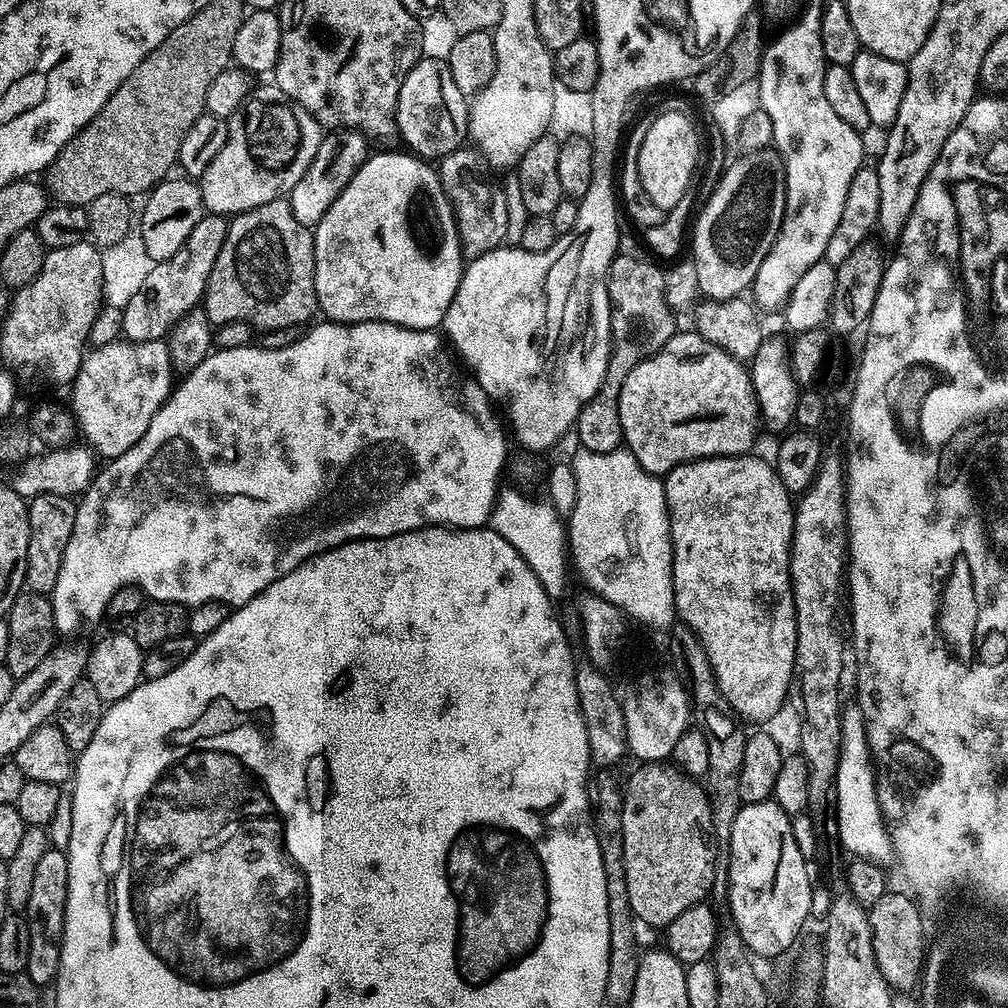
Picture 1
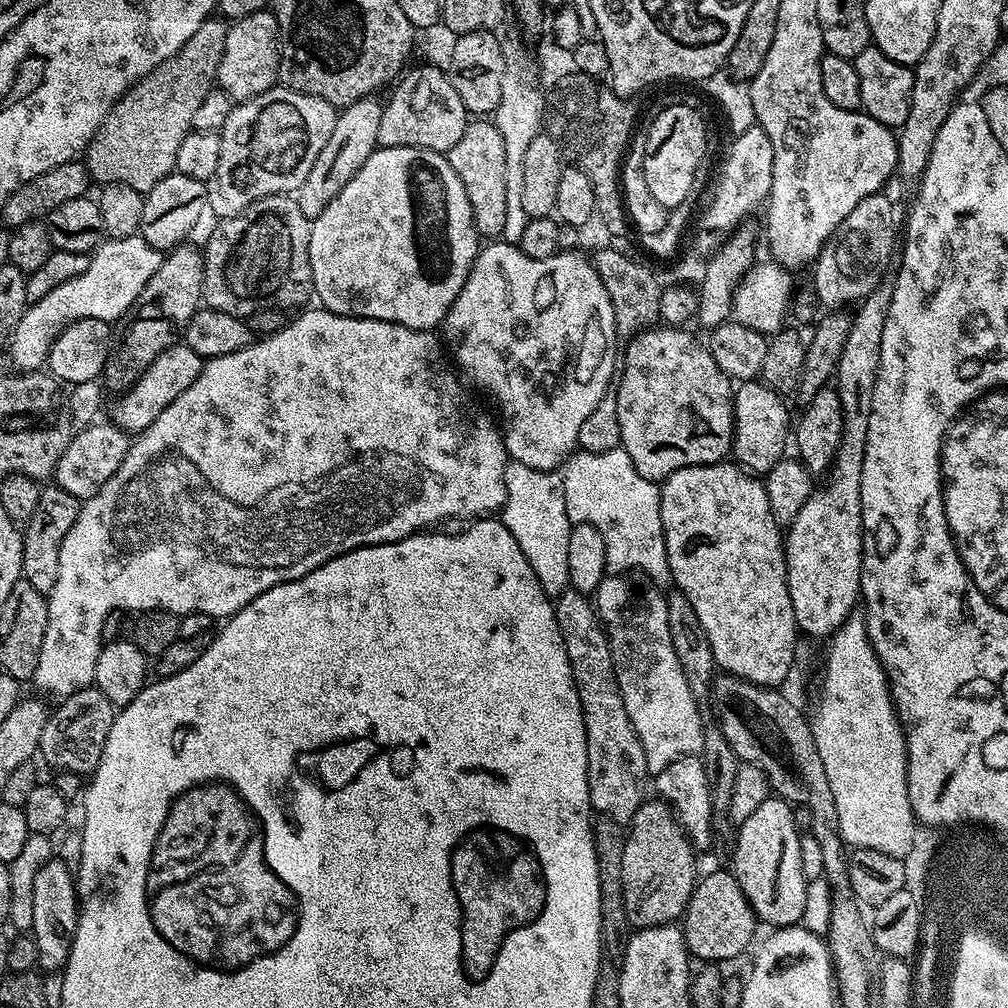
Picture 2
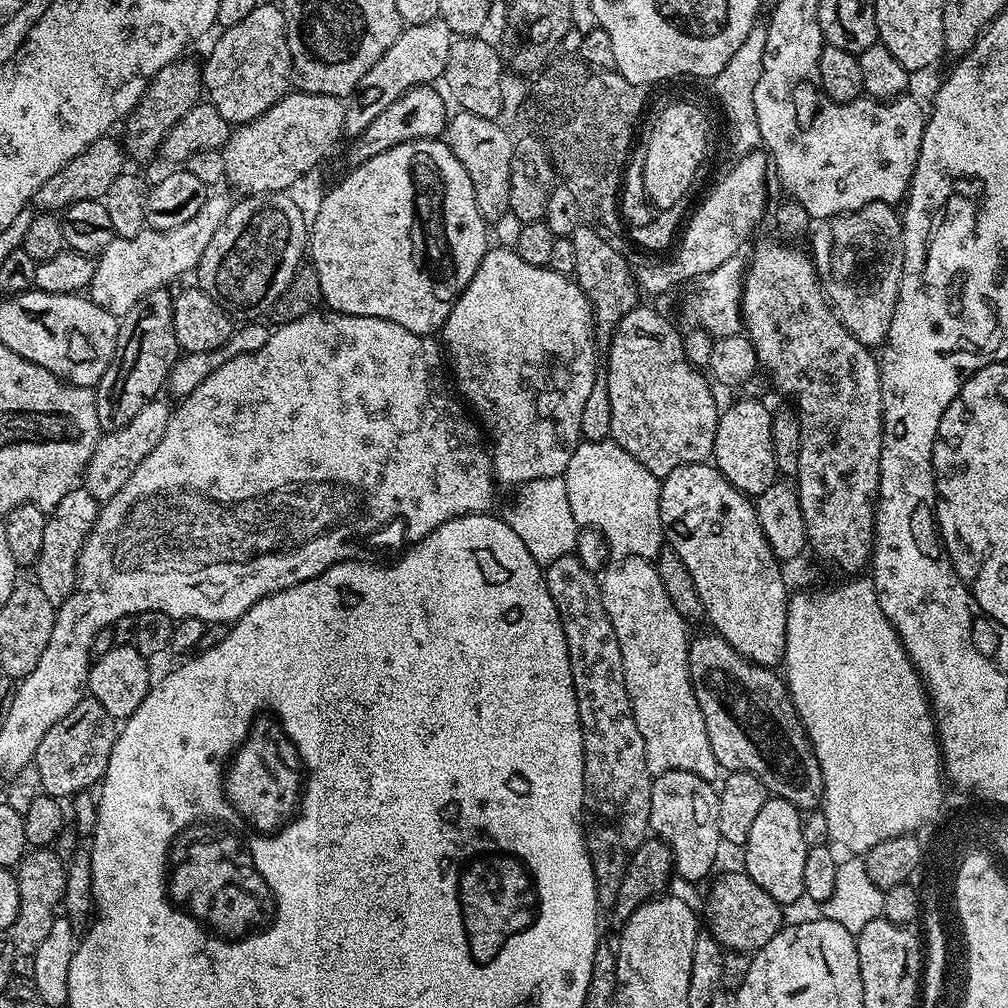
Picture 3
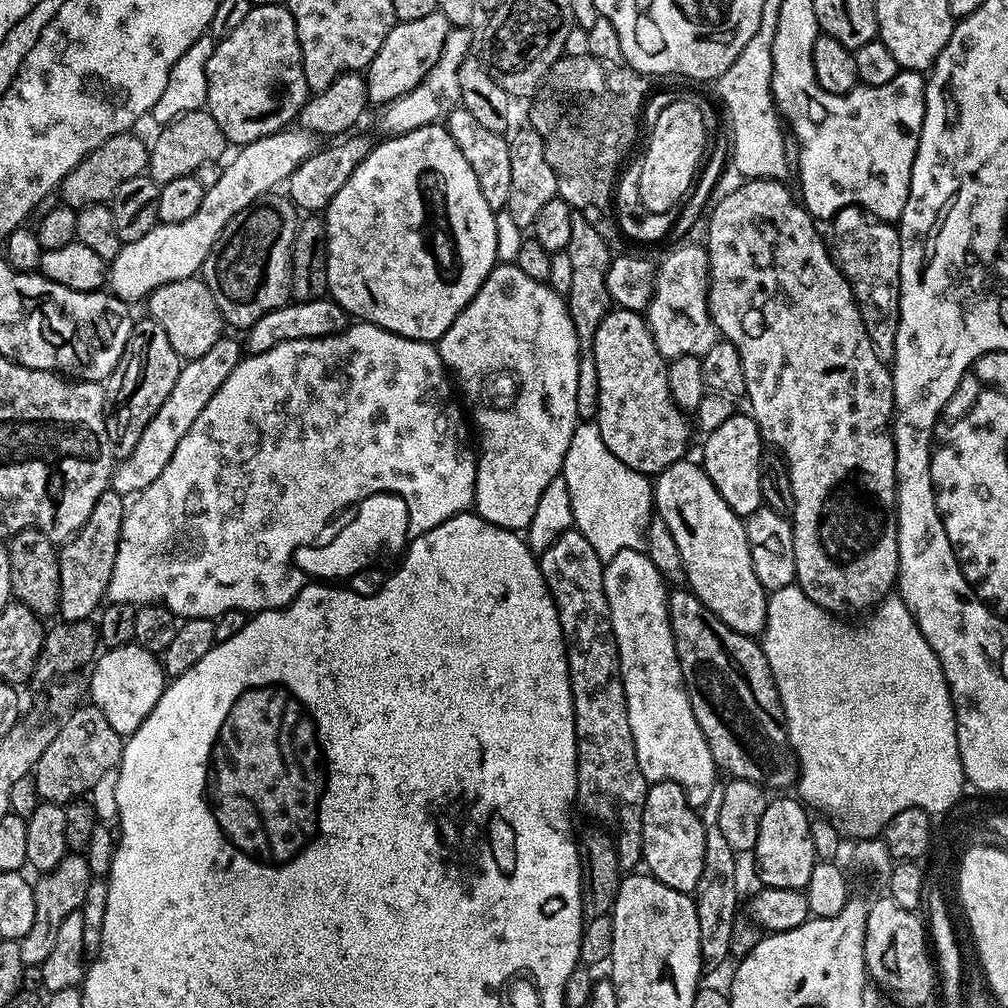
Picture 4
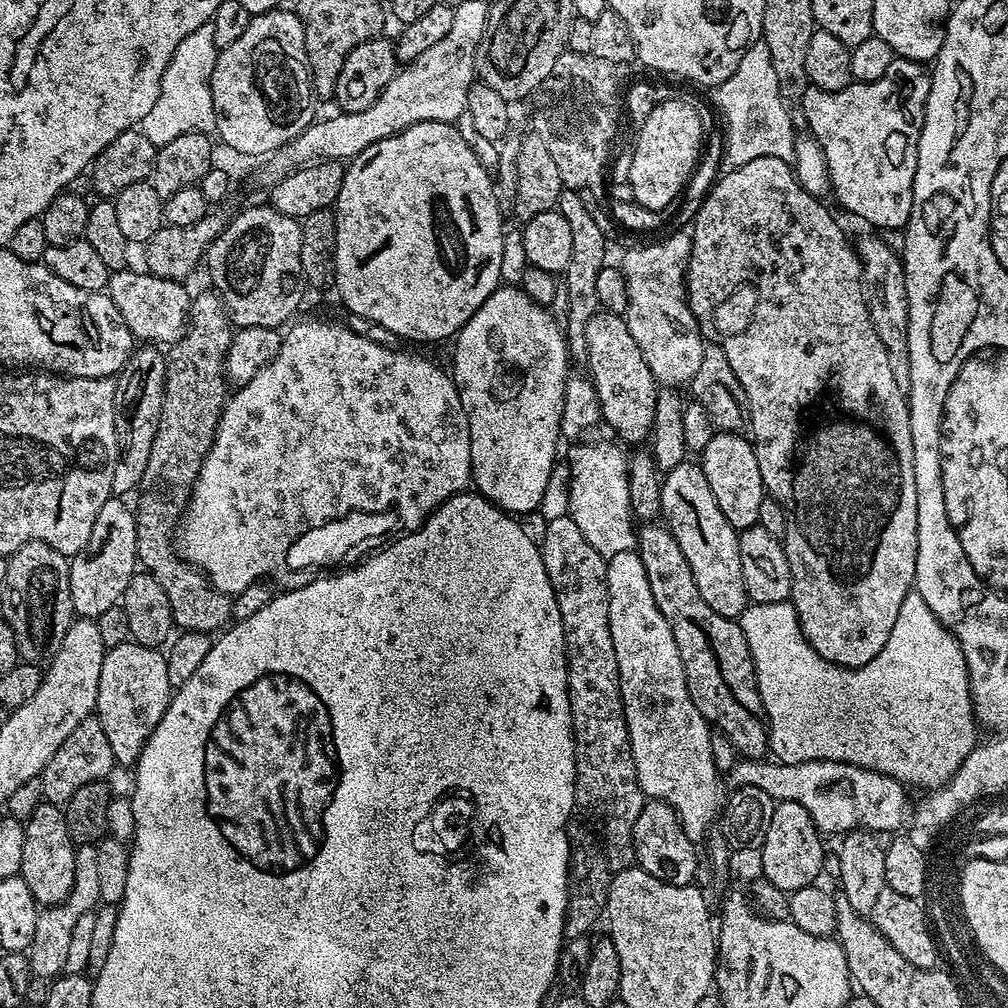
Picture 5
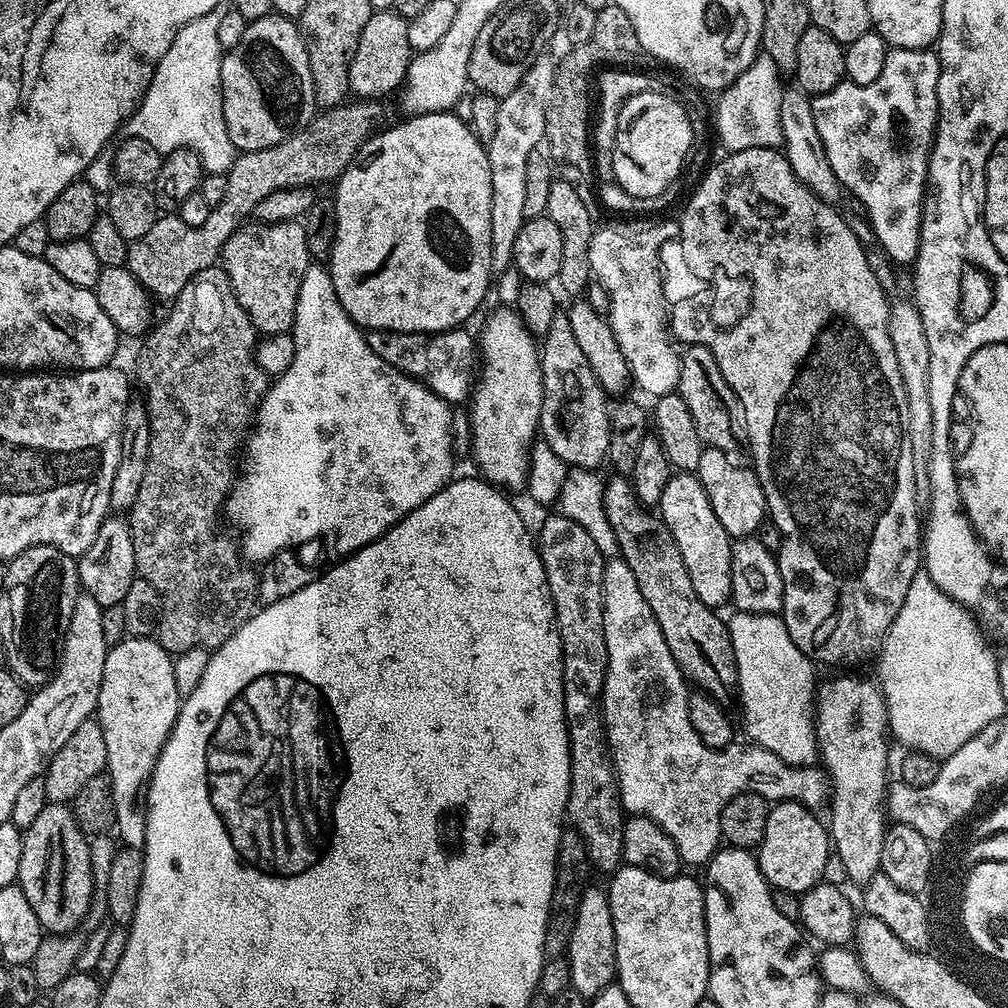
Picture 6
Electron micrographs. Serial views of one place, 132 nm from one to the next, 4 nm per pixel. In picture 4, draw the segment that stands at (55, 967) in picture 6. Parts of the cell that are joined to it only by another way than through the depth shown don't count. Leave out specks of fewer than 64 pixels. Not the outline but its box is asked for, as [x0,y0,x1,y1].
[21,854,94,966]

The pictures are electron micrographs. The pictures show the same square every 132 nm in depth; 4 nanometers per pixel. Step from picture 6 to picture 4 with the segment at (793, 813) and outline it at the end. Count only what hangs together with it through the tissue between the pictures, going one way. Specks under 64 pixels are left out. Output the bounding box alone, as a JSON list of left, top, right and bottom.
[754,794,818,890]

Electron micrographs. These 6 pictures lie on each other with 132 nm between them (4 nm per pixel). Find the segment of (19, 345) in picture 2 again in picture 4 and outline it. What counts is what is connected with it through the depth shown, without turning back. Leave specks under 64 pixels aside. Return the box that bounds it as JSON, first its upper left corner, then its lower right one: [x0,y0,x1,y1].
[107,126,318,302]

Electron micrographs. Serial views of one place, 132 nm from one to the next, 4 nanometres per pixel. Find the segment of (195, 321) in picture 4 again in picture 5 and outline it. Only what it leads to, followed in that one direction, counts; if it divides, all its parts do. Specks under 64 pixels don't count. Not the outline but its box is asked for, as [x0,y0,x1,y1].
[106,267,193,346]

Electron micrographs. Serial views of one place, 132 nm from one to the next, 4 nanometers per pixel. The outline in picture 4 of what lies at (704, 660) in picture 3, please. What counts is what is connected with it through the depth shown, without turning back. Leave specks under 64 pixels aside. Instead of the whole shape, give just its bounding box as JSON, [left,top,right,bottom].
[668,586,800,790]

